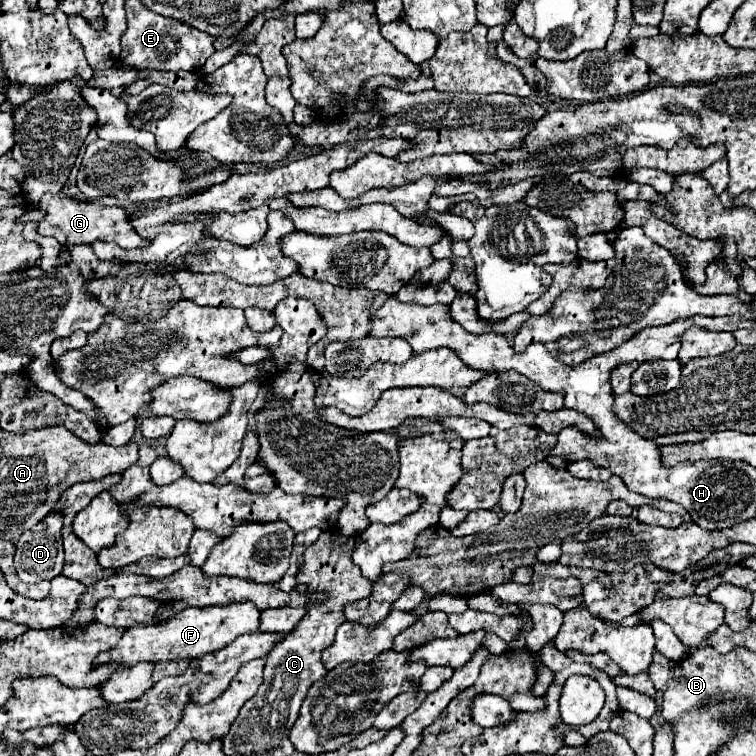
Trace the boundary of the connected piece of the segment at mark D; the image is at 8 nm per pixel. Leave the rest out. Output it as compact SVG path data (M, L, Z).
M49 513L19 537L15 545L15 569L21 581L37 583L43 579L53 579L61 573L61 527L63 515Z

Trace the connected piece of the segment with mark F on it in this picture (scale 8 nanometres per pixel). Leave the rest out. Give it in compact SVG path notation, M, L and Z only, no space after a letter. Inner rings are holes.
M229 603L229 605L217 605L217 607L189 607L181 611L181 615L175 615L173 619L165 621L163 625L155 625L153 621L135 625L127 629L127 633L121 637L117 647L113 647L107 653L101 653L97 663L109 663L117 661L125 667L133 667L139 661L169 661L169 659L197 659L209 651L217 651L221 647L227 647L231 641L235 641L239 635L255 633L259 631L261 623L261 611L253 607L253 603Z

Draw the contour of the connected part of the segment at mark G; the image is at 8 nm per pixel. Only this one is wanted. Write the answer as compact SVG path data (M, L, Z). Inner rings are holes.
M61 193L57 195L43 195L39 207L47 213L39 221L39 233L55 237L63 247L67 245L92 244L97 241L117 243L123 249L137 249L147 247L149 241L137 235L137 231L131 227L129 217L121 207L95 205L95 203L81 203L75 199L69 199ZM117 225L117 227L115 227Z

